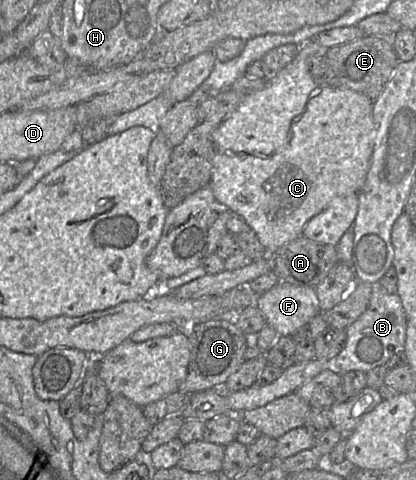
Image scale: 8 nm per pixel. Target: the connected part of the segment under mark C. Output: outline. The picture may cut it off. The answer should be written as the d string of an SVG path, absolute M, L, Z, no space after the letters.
M299 52L294 60L266 79L265 87L242 94L238 107L213 132L215 156L210 187L215 199L241 215L267 252L302 235L303 228L336 197L359 193L371 164L375 125L373 101L314 78Z

